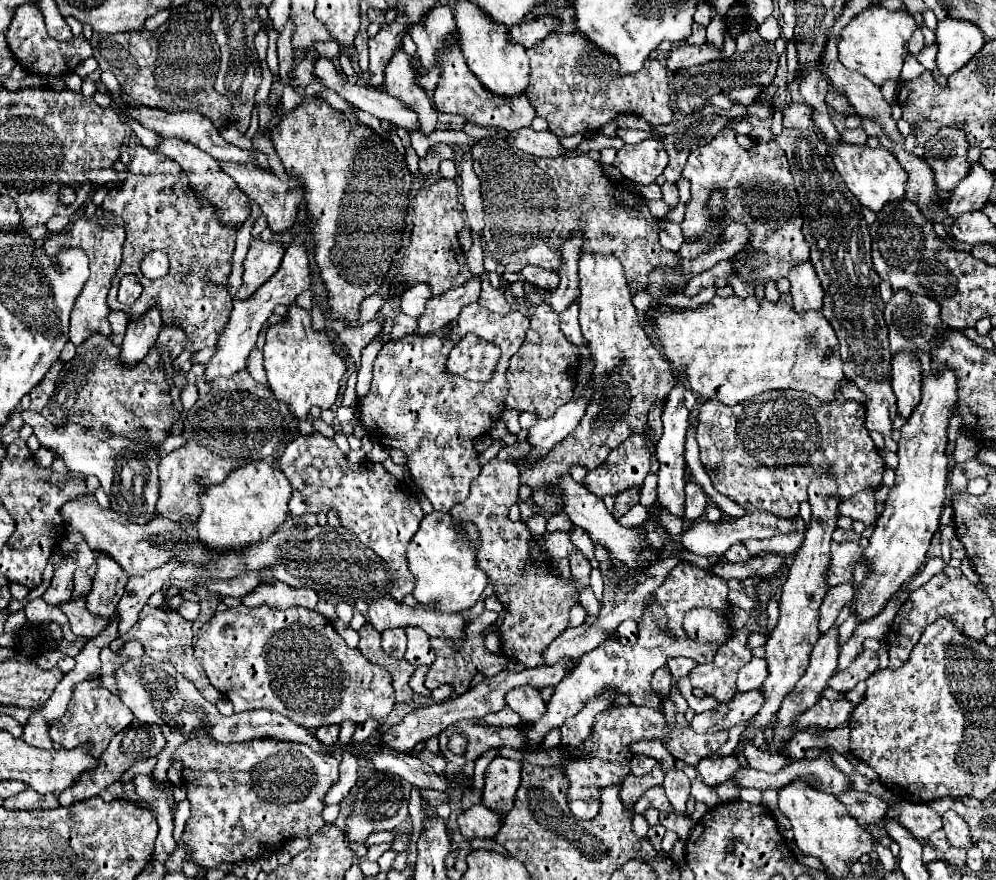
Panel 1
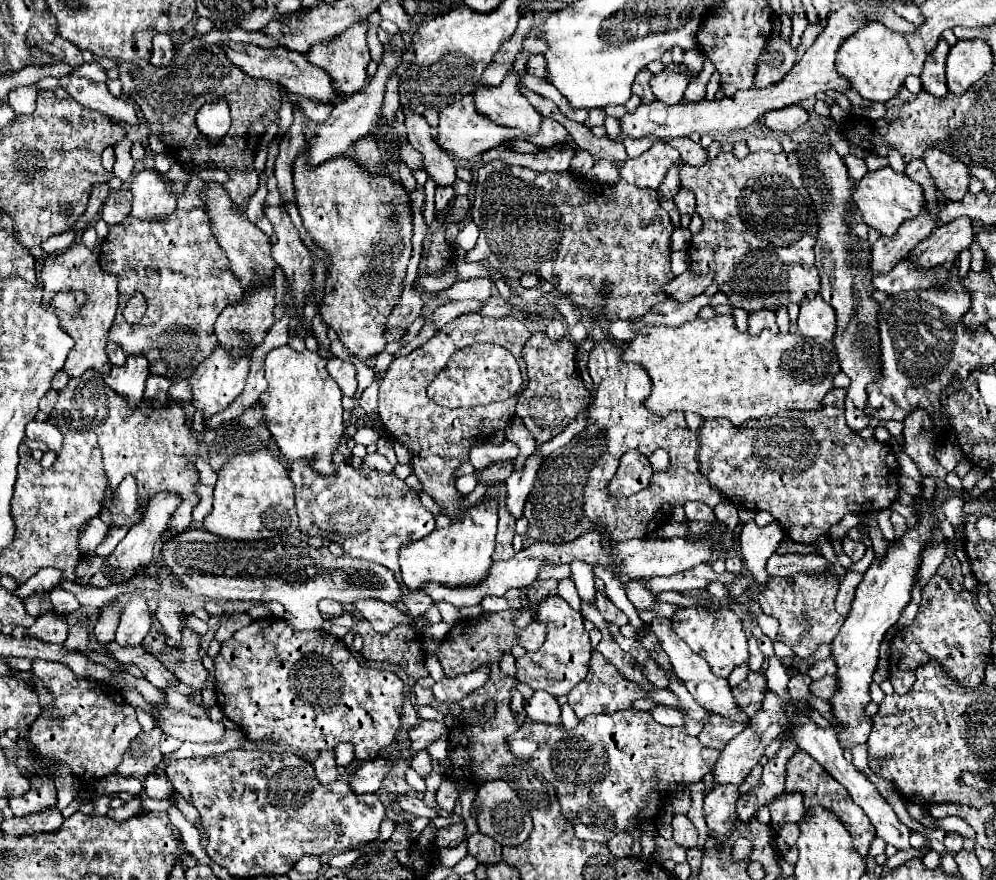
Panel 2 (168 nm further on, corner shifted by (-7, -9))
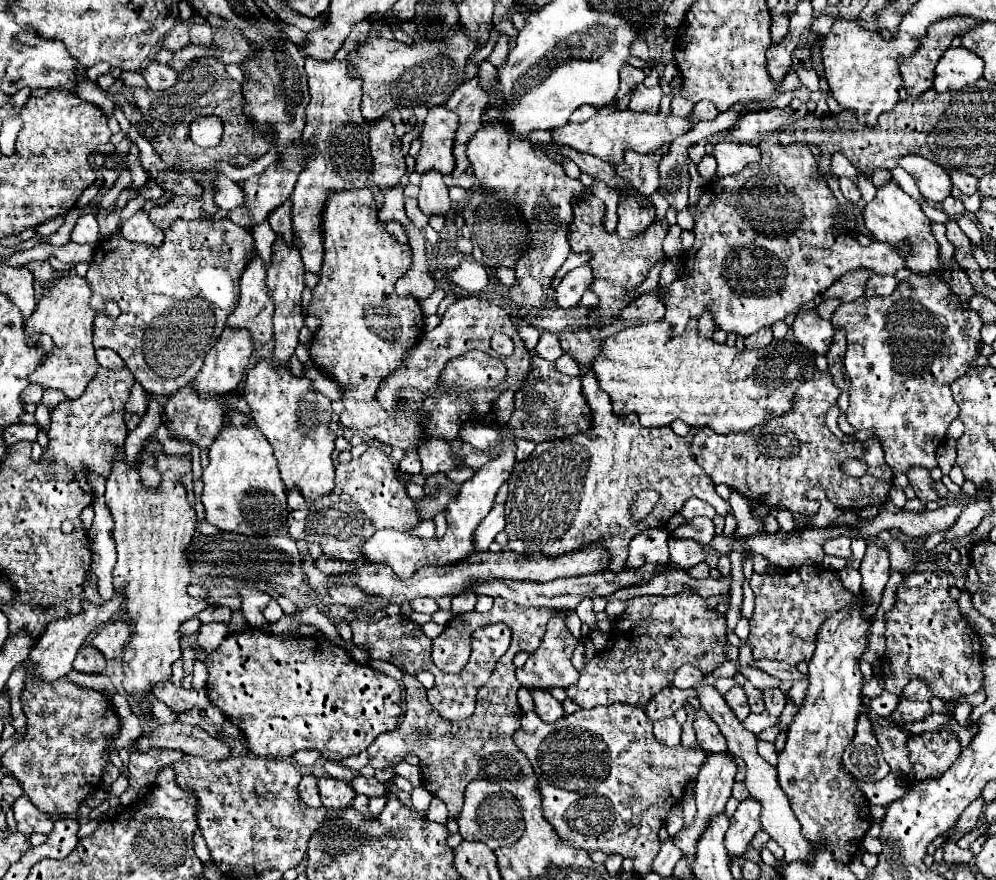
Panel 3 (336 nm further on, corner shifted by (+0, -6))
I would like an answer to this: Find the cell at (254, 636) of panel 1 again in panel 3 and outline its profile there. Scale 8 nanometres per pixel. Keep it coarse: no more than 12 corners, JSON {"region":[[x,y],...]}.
{"region":[[256,627],[206,657],[260,757],[364,751],[400,685],[344,647]]}

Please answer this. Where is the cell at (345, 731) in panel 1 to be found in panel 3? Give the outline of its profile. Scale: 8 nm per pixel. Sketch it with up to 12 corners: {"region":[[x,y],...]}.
{"region":[[296,751],[294,759],[308,767],[320,759],[318,751]]}

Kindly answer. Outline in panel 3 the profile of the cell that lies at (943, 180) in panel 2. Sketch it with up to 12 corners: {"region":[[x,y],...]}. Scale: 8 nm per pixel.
{"region":[[918,155],[898,165],[916,179],[926,199],[942,203],[952,179],[940,165]]}

